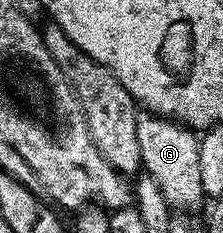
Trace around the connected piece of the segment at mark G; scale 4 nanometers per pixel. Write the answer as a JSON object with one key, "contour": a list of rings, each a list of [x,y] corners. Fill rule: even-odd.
{"contour":[[[142,111],[138,114],[136,123],[136,139],[140,143],[142,156],[142,169],[152,178],[160,191],[164,191],[164,199],[170,204],[171,210],[190,211],[198,209],[204,202],[204,194],[200,187],[200,147],[198,146],[199,134],[195,130],[168,117],[160,117],[156,113]]]}

